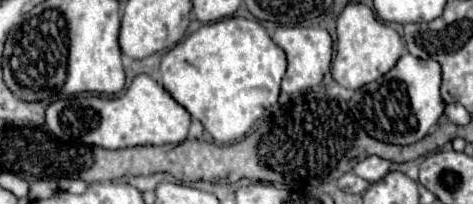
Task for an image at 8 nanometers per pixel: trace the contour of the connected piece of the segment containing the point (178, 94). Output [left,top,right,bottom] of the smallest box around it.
[161,17,287,143]

